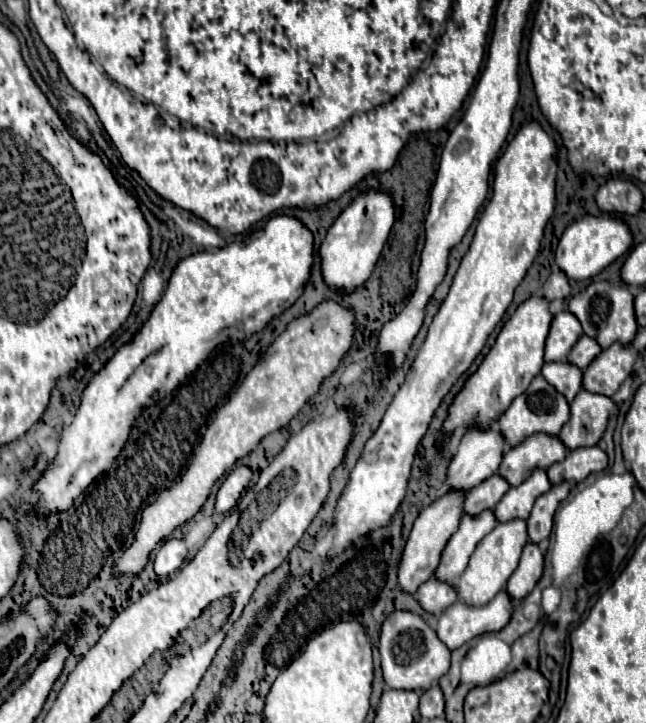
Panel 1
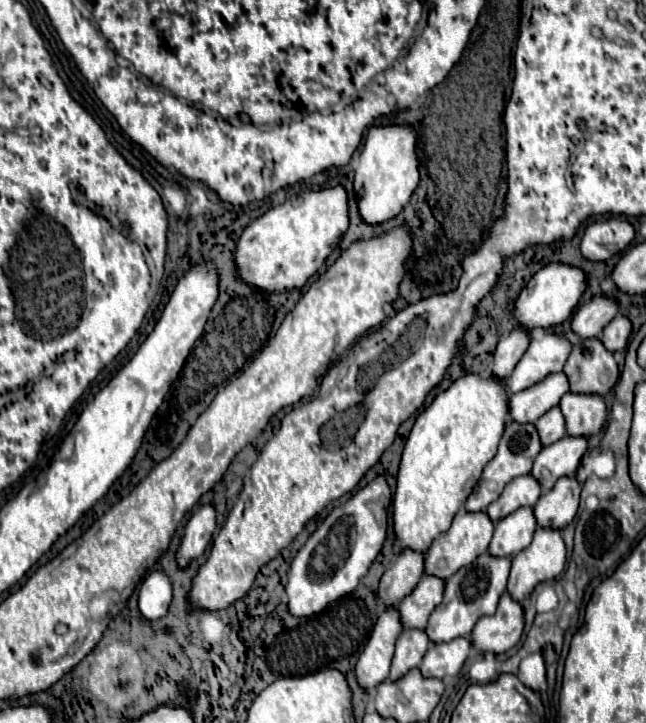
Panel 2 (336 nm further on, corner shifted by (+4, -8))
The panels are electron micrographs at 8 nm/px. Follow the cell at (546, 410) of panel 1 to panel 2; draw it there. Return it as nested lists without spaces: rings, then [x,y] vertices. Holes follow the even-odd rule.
[[[508,422],[506,424],[506,430],[504,430],[504,436],[500,440],[500,446],[498,446],[498,452],[496,456],[486,464],[484,472],[482,472],[482,478],[478,480],[478,486],[474,488],[474,492],[470,494],[470,498],[466,500],[466,510],[468,512],[480,512],[480,510],[486,510],[486,506],[490,502],[494,502],[504,486],[516,478],[516,476],[524,476],[524,474],[530,474],[532,470],[532,464],[534,464],[534,458],[538,456],[538,452],[542,450],[542,442],[538,438],[538,430],[534,424],[520,424],[520,422]]]

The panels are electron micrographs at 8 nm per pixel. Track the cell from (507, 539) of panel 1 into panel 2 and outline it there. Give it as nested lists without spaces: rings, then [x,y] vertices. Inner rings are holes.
[[[480,554],[470,566],[464,566],[454,574],[454,578],[446,580],[444,600],[430,614],[426,632],[432,642],[448,642],[458,636],[468,636],[476,624],[476,620],[484,614],[494,614],[502,592],[506,590],[510,572],[510,558],[498,558],[492,554]]]

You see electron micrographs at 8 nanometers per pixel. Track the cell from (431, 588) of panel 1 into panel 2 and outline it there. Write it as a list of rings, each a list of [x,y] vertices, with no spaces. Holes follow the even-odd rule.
[[[404,630],[396,642],[396,652],[392,658],[392,668],[390,668],[390,680],[398,680],[410,668],[420,666],[428,646],[430,646],[430,638],[426,630]]]

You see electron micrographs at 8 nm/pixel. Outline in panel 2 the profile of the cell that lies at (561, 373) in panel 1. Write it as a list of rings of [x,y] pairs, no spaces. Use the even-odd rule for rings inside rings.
[[[554,406],[554,410],[548,410],[542,418],[538,418],[536,428],[540,432],[540,440],[542,446],[550,446],[556,440],[566,436],[566,422],[562,418],[562,410],[558,410],[558,406]]]

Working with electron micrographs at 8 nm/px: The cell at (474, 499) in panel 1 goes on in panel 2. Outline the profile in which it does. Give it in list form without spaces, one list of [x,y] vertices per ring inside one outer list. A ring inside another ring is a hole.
[[[460,510],[454,520],[450,530],[446,530],[446,534],[440,534],[432,546],[426,552],[426,572],[440,576],[444,580],[448,580],[456,570],[460,570],[462,566],[468,566],[470,562],[474,562],[474,558],[478,558],[480,554],[484,554],[488,550],[490,538],[494,532],[494,522],[488,518],[486,512],[466,512]]]

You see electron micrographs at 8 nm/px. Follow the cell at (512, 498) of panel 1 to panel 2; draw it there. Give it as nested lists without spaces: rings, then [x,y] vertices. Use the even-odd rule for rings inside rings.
[[[530,506],[518,508],[514,514],[508,514],[494,526],[494,536],[488,546],[492,556],[514,556],[526,546],[530,546],[536,530],[534,510]]]

